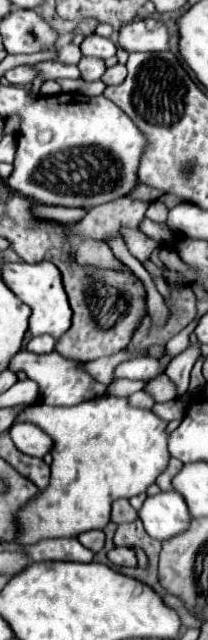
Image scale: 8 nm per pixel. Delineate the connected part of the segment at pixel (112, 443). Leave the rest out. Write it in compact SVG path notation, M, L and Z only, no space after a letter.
M106 393L72 407L36 403L24 409L16 421L38 425L54 441L50 485L18 513L18 543L22 545L104 529L110 521L112 501L144 493L170 461L168 421L160 419L152 409L132 407L128 397Z

